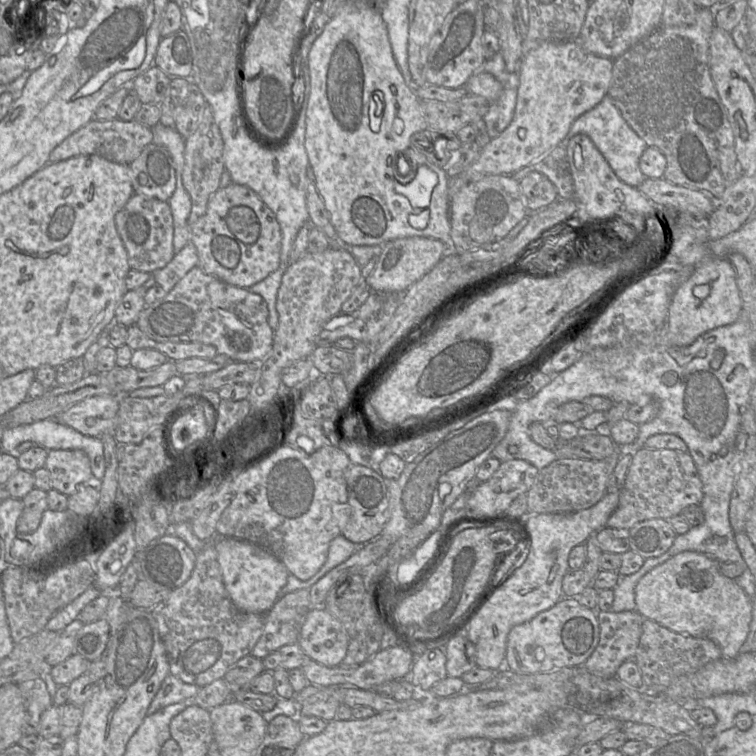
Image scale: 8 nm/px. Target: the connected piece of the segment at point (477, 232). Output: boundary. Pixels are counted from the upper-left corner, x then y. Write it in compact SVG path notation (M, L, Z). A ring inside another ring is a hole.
M491 175L471 182L450 198L450 250L464 253L503 239L526 215L529 215L529 211L525 207L519 182L511 176Z

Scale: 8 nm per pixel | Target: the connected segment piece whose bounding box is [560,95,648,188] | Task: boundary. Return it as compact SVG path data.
M606 95L597 106L578 117L560 145L567 149L570 139L577 134L585 134L592 140L622 182L636 188L646 180L647 177L640 170L639 160L648 146L627 124L610 96Z

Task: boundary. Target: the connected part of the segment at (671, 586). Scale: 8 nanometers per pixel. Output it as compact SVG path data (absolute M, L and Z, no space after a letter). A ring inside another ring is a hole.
M695 551L673 556L639 580L635 588L636 611L673 632L709 639L720 648L722 658L735 659L750 630L752 603L733 579L720 572L720 564Z

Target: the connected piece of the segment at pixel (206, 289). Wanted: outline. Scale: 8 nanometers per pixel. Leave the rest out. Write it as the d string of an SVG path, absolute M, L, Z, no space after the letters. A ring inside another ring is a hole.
M199 266L192 268L165 297L147 305L139 314L136 325L157 342L201 342L217 349L232 361L260 362L271 351L274 331L268 324L268 307L262 296L247 288L226 284L205 273Z

